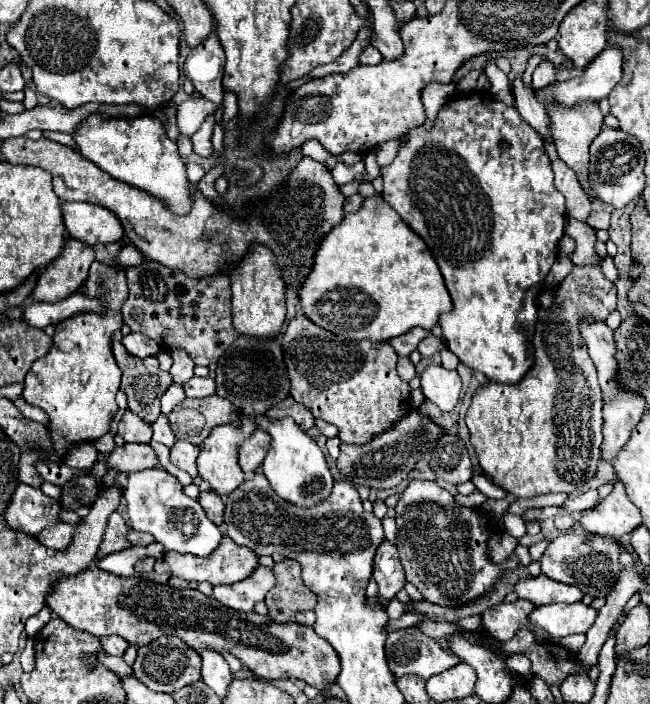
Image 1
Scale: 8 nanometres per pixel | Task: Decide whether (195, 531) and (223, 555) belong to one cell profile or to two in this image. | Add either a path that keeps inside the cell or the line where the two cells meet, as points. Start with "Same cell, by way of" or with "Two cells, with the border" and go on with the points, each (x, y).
Two cells, with the border (165, 551), (176, 551), (186, 554), (193, 554), (201, 557), (208, 557), (220, 545), (220, 540), (223, 538), (224, 534)

